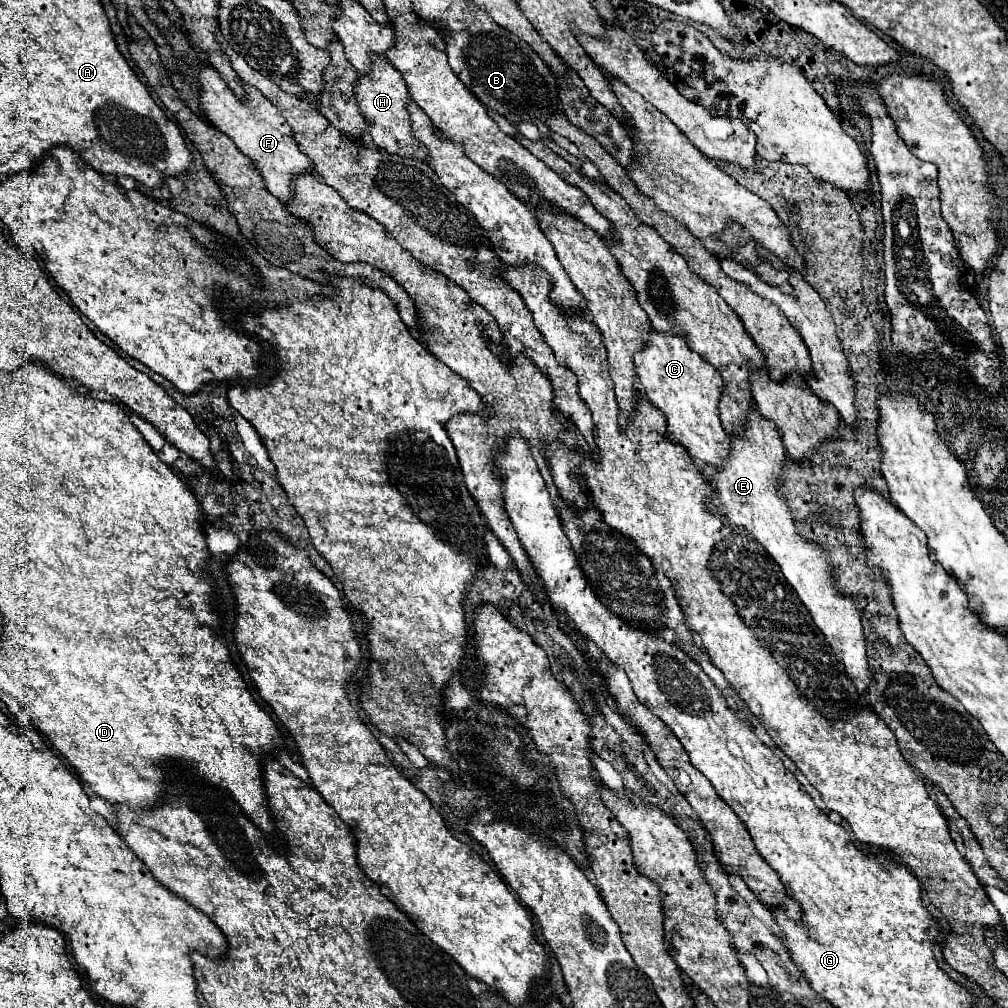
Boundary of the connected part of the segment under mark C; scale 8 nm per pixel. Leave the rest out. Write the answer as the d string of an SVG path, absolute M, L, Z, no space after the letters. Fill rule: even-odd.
M652 330L646 348L634 356L634 362L646 398L666 416L668 438L674 438L704 464L716 468L724 464L730 456L730 444L718 416L718 402L722 398L722 376L696 352L686 348L686 340L660 334L656 330Z

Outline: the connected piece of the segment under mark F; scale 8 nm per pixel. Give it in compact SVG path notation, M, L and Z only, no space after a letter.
M202 68L200 70L200 88L202 88L202 108L206 112L206 116L210 118L210 122L220 130L224 132L228 138L232 138L232 142L238 146L238 150L248 156L260 170L262 178L266 180L266 188L282 202L282 204L288 204L292 198L294 198L294 180L296 176L302 176L302 174L312 174L316 176L314 172L314 162L300 152L296 140L294 140L294 132L292 128L288 128L288 124L282 120L282 114L278 112L278 108L274 108L274 104L270 104L266 100L266 96L262 96L262 92L254 86L246 86L246 100L240 102L240 98L234 96L234 92L226 86L226 82L218 76L218 72L214 68Z

